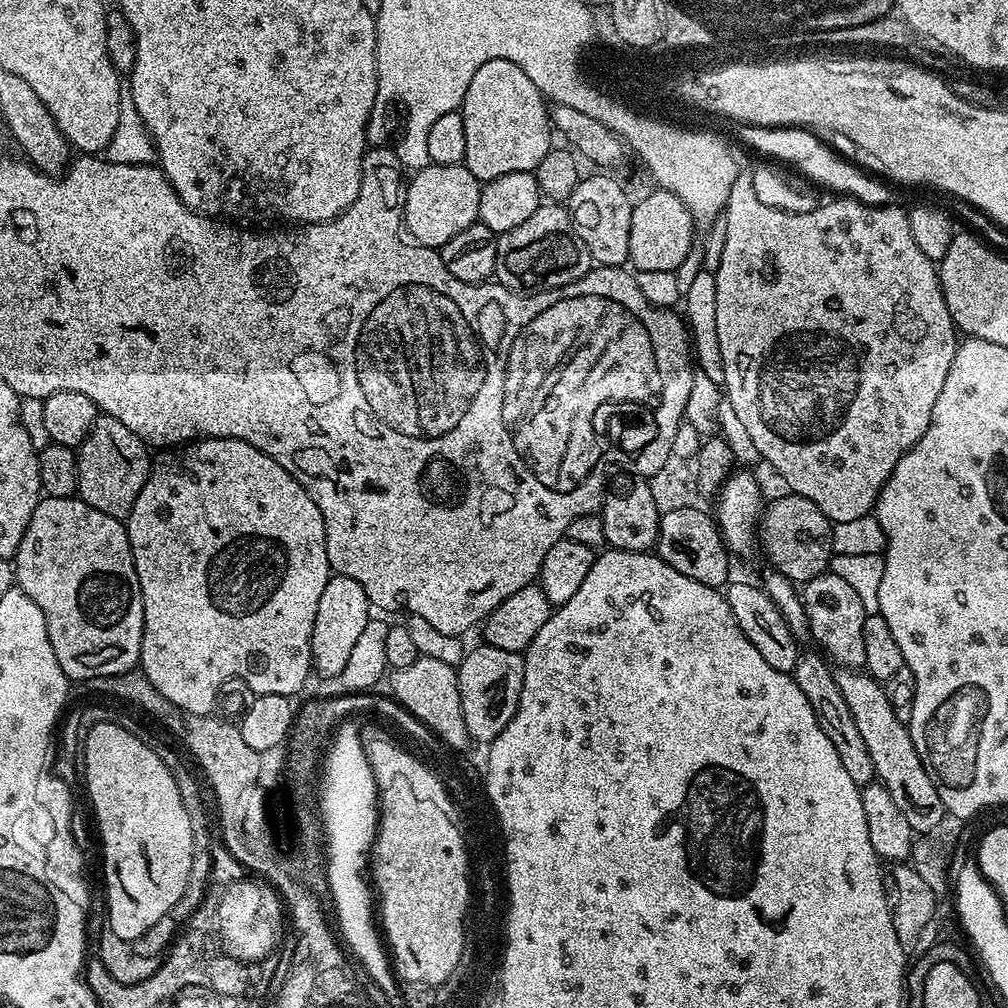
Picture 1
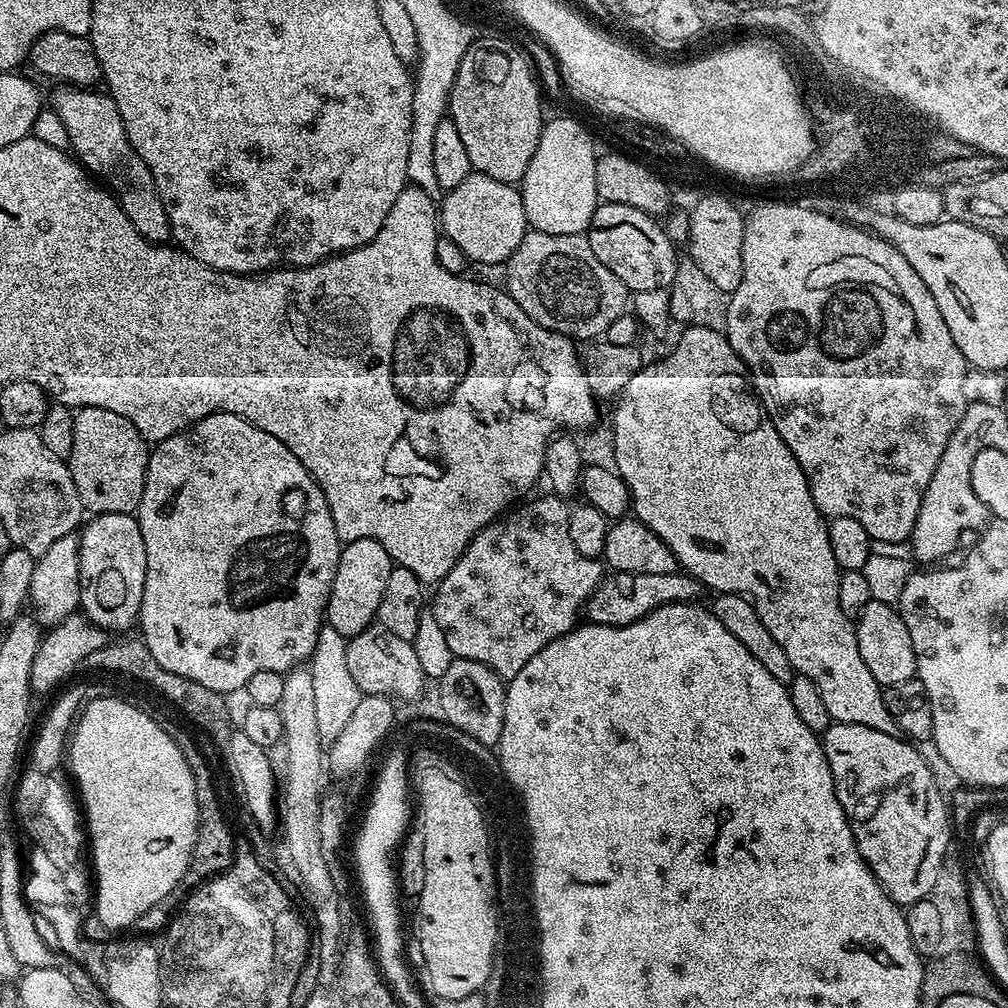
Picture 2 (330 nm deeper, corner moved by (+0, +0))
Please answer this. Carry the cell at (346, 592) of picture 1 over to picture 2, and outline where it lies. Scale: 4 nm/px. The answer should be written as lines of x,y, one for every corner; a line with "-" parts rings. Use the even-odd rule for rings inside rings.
358,538
344,544
340,549
334,582
328,595
327,627
338,630
338,634
346,638
357,636
362,630
373,627
374,621
380,615
382,594
386,591
386,582
393,567
390,554
386,554
382,542
374,538

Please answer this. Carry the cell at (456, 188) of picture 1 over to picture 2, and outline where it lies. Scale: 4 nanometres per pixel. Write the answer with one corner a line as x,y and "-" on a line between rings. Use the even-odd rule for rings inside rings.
479,174
468,176
466,182
447,189
438,208
438,224
443,235
458,242
469,261
476,263
477,260
480,264
503,265
530,230
519,187

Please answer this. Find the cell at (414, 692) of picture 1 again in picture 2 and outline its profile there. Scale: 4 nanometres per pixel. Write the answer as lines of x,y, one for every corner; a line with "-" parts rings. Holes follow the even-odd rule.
379,626
362,630
348,640
346,666
350,669
354,682
358,682
358,690
366,696
387,696
397,701
412,700
426,685
415,643
398,638
398,634
390,634

